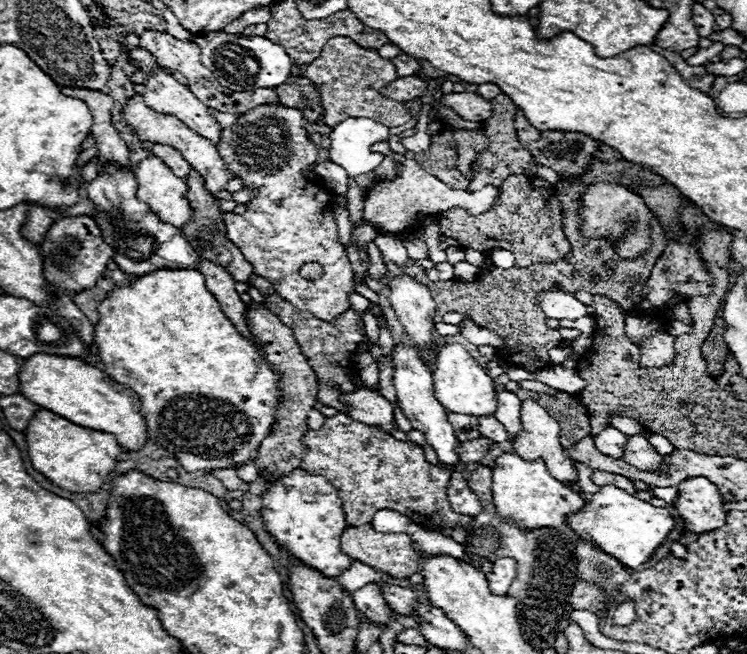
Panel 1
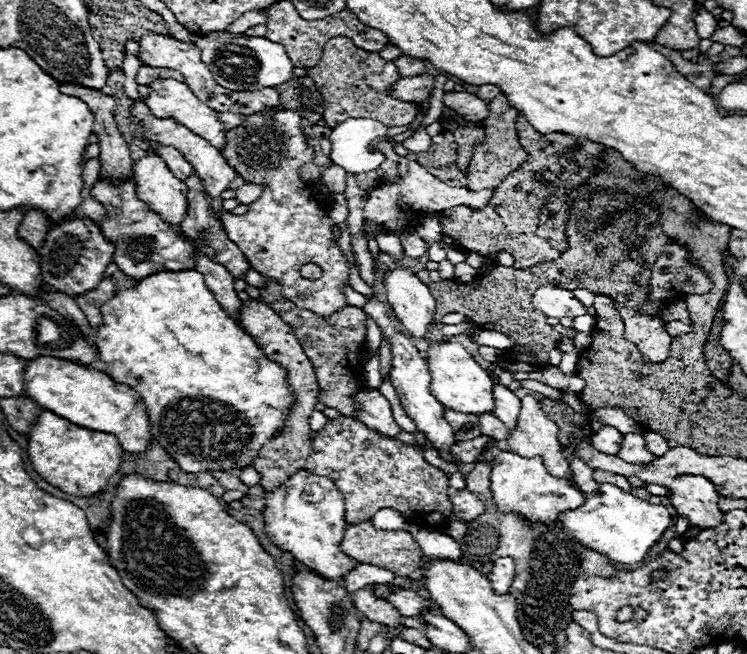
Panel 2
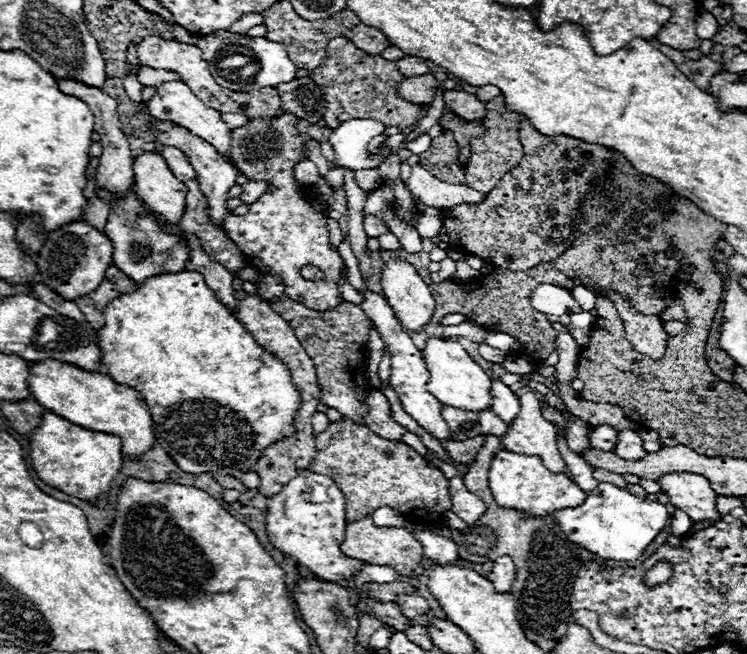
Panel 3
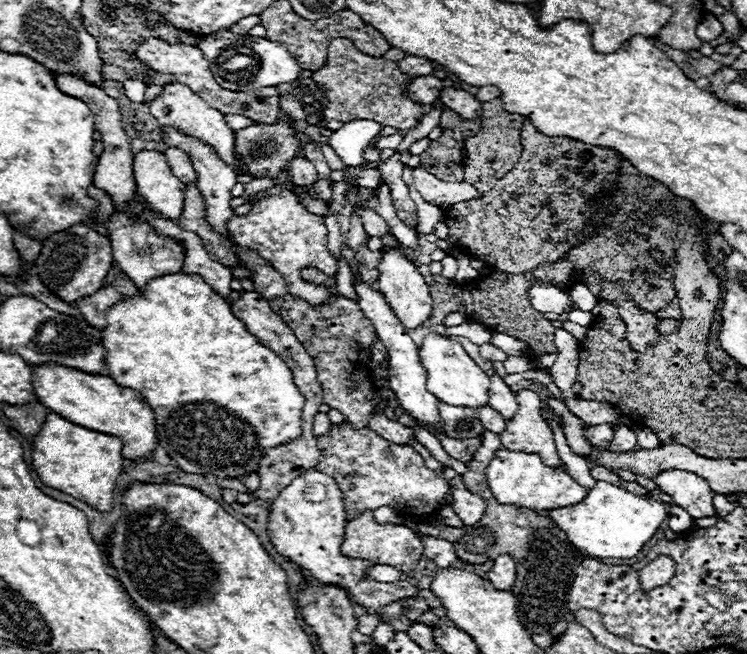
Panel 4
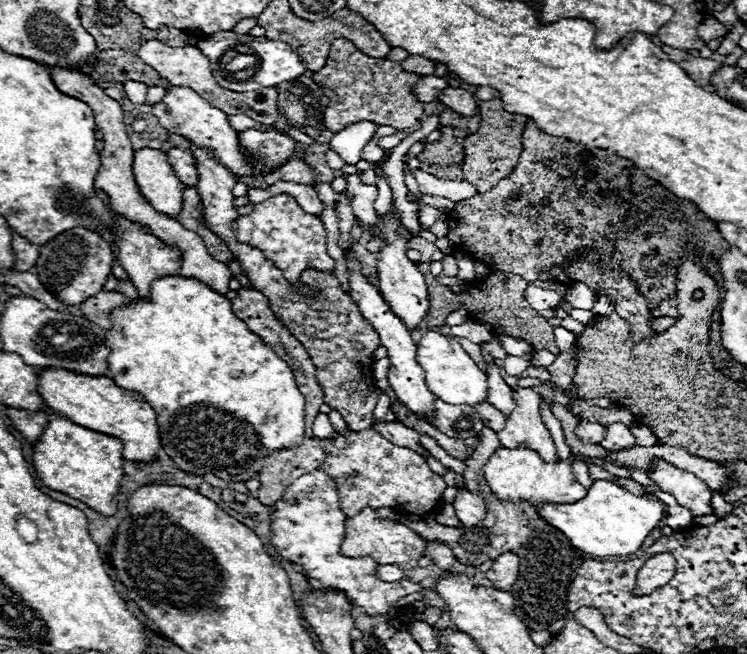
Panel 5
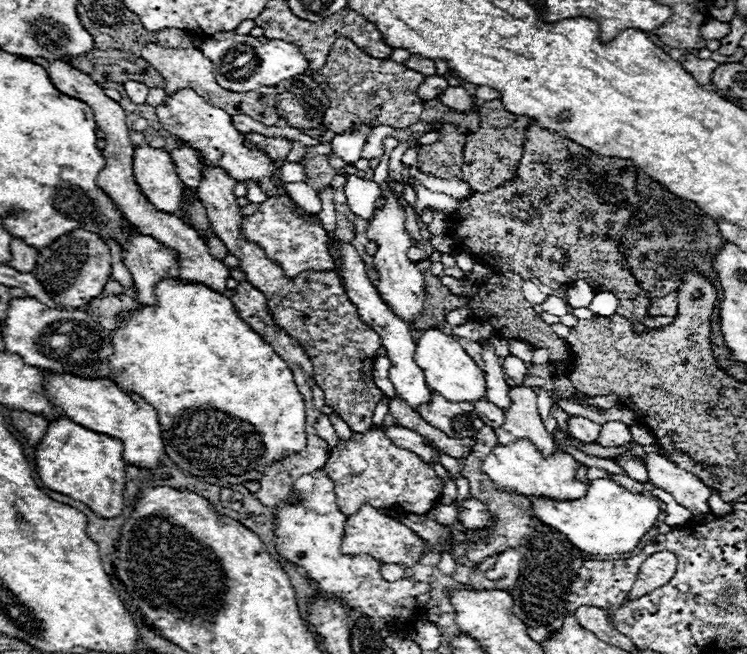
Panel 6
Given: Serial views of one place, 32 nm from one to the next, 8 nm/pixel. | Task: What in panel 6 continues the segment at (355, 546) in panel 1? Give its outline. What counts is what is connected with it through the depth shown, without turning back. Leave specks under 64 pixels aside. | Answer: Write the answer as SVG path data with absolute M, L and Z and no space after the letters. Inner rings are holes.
M362 504L356 514L346 520L346 534L342 540L342 552L346 554L370 554L384 564L404 564L414 566L422 558L424 542L416 532L412 532L406 524L396 518L382 514L380 510L372 508L370 504Z

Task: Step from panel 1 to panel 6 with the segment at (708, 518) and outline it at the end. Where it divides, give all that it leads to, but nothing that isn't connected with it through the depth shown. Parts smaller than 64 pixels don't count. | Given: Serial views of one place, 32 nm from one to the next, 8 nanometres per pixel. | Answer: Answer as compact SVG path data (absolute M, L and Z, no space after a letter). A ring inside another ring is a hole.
M656 452L646 454L644 462L648 468L648 480L656 488L672 494L676 504L688 508L694 516L710 512L708 496L712 494L712 490L696 474L676 466L674 462L666 460L666 456Z

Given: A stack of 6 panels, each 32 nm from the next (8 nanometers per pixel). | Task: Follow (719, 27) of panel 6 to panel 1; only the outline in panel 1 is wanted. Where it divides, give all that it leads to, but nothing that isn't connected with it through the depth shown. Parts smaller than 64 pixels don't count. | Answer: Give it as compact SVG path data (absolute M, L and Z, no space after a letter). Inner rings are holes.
M694 4L692 14L694 14L694 24L698 28L700 38L708 38L712 34L712 30L714 30L714 24L716 24L712 12L706 10L702 4Z

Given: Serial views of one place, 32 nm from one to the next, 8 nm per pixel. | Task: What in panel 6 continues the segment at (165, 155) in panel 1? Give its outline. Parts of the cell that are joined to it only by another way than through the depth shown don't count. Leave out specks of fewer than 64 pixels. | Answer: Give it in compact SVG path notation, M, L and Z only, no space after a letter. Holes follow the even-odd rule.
M184 146L184 148L172 150L170 156L172 156L172 160L178 168L178 176L186 184L186 188L198 188L202 182L202 170L204 170L204 164L200 162L198 152Z

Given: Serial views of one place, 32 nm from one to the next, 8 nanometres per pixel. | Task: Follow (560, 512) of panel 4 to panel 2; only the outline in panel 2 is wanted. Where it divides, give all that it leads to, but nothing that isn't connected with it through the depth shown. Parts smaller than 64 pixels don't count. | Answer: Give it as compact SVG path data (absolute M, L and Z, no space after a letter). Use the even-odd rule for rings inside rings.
M600 484L596 492L586 496L586 502L580 508L562 512L558 520L564 532L578 544L584 544L586 548L610 560L630 566L640 564L652 544L656 544L656 540L662 536L662 532L672 526L672 516L666 506L640 500L614 484Z

